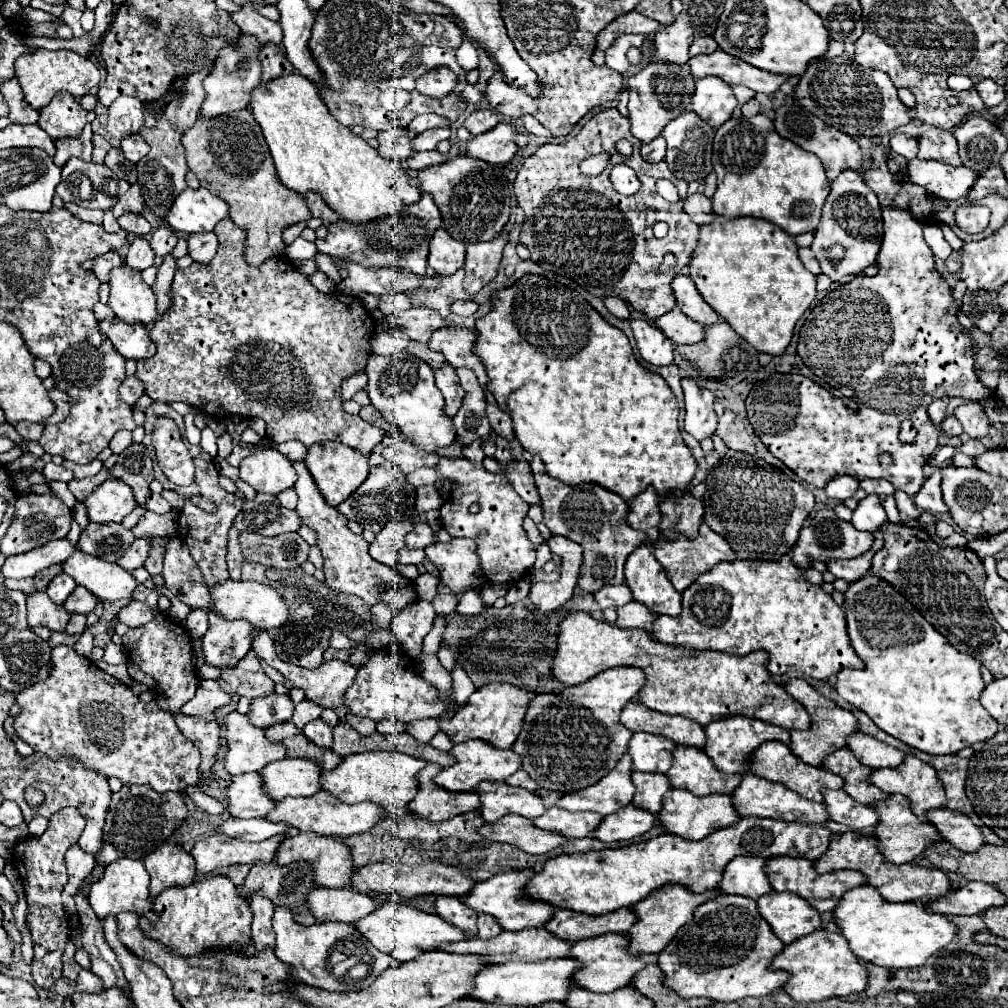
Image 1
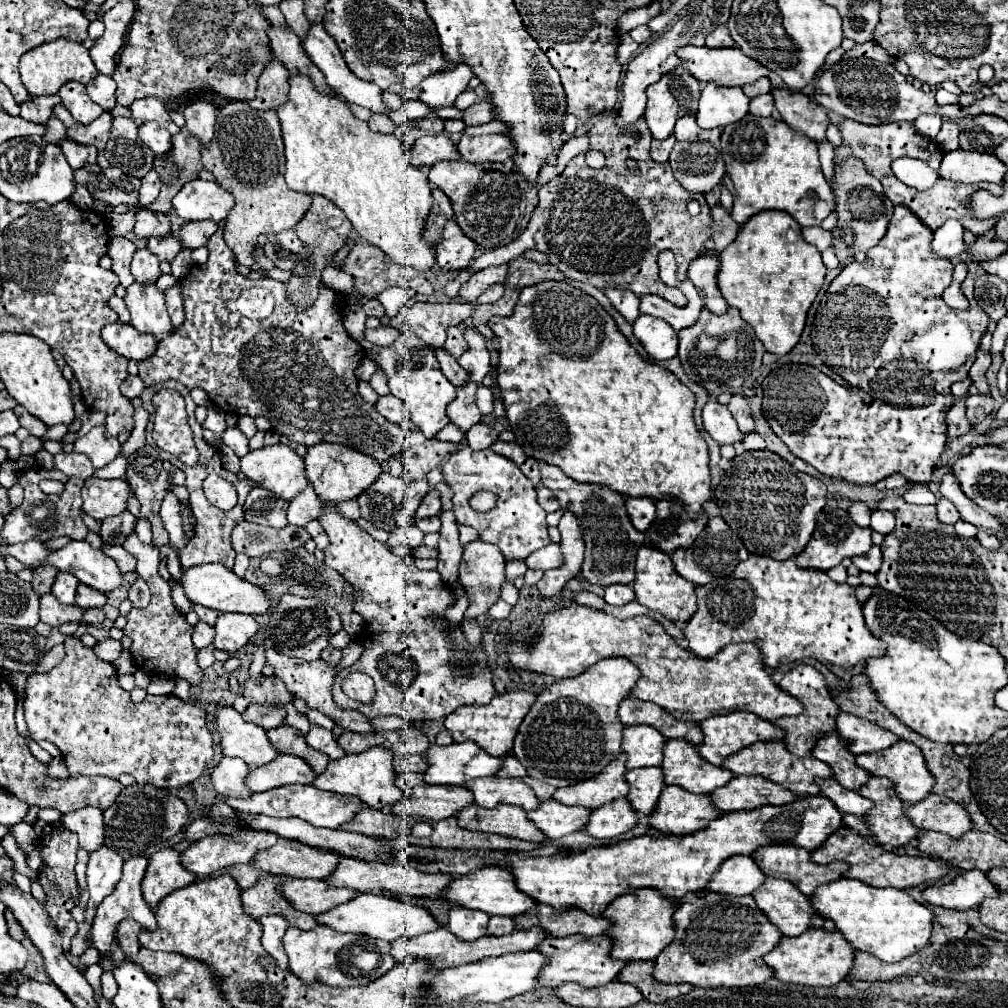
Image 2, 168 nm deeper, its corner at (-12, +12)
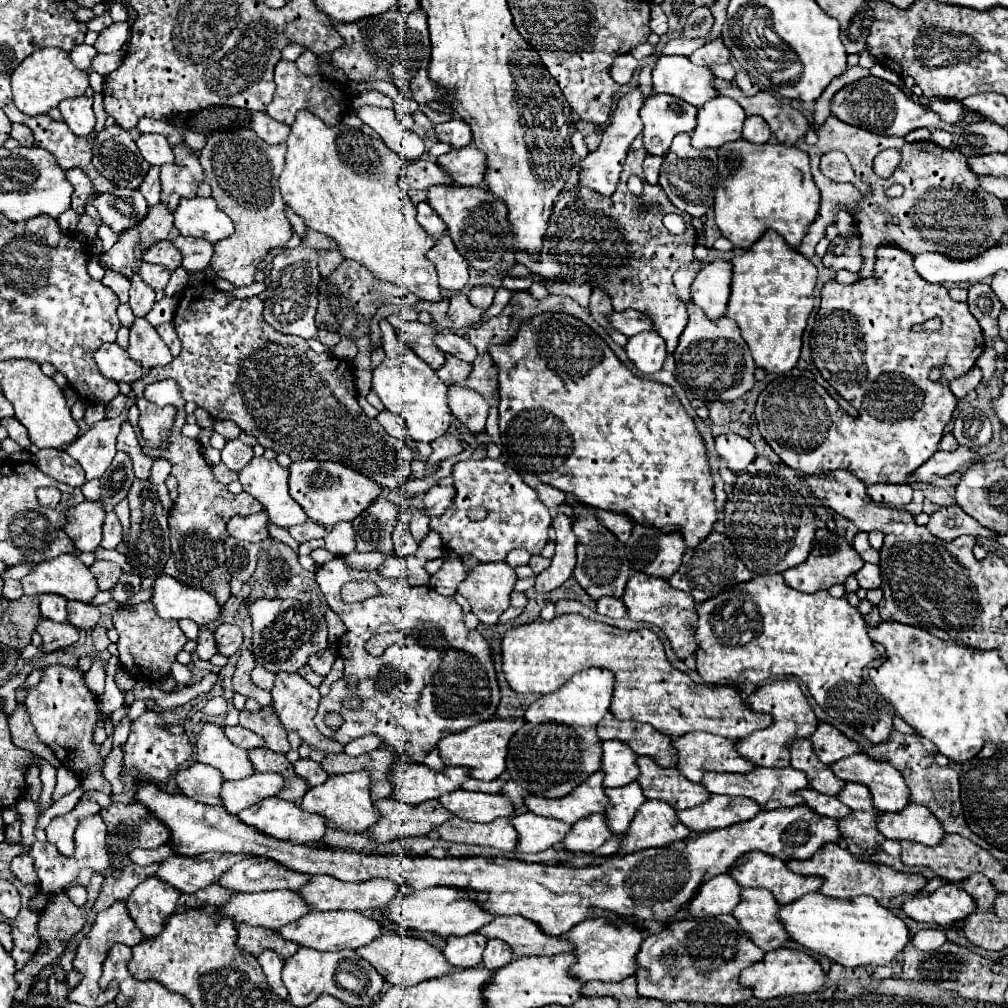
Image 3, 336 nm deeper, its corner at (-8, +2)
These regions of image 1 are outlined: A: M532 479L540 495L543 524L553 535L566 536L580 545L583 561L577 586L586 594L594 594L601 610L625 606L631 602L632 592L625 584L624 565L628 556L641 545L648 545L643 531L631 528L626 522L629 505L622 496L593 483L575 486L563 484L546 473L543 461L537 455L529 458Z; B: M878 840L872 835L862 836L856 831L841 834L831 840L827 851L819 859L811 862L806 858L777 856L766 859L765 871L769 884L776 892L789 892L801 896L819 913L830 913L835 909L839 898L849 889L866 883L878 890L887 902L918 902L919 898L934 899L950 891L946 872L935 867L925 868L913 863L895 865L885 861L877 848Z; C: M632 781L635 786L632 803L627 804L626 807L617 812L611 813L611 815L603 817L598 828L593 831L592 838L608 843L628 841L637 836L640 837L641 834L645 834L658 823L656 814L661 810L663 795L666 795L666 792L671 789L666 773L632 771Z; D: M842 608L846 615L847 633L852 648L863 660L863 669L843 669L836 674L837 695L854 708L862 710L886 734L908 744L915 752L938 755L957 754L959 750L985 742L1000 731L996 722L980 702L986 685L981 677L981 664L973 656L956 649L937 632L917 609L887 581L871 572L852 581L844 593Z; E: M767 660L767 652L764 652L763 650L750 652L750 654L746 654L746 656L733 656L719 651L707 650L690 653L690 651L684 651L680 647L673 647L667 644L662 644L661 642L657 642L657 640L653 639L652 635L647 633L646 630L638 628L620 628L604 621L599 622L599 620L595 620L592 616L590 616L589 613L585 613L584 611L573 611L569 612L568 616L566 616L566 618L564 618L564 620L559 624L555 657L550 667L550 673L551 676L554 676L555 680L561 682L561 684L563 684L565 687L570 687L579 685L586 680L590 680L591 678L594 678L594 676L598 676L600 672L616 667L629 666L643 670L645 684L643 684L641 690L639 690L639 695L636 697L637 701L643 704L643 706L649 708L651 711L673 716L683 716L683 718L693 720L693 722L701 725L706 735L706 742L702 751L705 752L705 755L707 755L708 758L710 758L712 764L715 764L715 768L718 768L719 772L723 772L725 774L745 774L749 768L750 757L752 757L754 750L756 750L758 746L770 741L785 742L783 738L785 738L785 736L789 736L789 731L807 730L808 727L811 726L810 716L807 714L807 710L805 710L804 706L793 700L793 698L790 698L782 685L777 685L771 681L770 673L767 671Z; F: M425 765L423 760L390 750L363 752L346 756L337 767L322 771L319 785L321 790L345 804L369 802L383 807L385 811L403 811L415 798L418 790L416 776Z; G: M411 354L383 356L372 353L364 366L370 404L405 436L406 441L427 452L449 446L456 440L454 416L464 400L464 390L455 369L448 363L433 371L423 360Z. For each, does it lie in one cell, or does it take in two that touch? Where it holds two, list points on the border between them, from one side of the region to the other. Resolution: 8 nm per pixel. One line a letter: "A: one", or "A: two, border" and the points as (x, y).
A: two, border (624, 583), (613, 586), (603, 585), (594, 594)
B: two, border (813, 862), (812, 867), (819, 873), (854, 869), (866, 882)
C: two, border (632, 804), (644, 809), (655, 815)
D: one
E: two, border (703, 727), (715, 719), (730, 715), (745, 715), (784, 727), (788, 731)
F: one
G: two, border (434, 371), (434, 381), (443, 398), (442, 412), (451, 419)

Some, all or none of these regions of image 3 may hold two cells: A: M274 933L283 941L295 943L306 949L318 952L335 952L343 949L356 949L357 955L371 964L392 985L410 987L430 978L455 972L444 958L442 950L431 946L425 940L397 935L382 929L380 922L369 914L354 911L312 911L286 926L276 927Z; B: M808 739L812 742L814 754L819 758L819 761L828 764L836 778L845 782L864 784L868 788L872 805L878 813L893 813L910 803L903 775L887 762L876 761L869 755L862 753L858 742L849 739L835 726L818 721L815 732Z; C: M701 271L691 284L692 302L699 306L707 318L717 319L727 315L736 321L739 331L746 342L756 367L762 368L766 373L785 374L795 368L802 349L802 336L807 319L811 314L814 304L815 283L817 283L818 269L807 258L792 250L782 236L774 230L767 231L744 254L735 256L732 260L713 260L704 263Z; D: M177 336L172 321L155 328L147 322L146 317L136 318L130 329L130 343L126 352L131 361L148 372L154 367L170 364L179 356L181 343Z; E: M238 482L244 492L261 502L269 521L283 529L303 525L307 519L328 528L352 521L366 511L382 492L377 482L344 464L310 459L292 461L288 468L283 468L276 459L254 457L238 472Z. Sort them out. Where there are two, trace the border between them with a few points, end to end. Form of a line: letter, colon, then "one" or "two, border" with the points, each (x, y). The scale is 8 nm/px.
A: two, border (383, 930), (369, 942), (355, 948)
B: two, border (860, 752), (843, 757), (829, 765)
C: two, border (731, 261), (730, 294), (724, 311), (725, 314)
D: two, border (156, 328), (156, 333), (166, 345), (173, 358)
E: two, border (288, 468), (288, 493), (308, 518)

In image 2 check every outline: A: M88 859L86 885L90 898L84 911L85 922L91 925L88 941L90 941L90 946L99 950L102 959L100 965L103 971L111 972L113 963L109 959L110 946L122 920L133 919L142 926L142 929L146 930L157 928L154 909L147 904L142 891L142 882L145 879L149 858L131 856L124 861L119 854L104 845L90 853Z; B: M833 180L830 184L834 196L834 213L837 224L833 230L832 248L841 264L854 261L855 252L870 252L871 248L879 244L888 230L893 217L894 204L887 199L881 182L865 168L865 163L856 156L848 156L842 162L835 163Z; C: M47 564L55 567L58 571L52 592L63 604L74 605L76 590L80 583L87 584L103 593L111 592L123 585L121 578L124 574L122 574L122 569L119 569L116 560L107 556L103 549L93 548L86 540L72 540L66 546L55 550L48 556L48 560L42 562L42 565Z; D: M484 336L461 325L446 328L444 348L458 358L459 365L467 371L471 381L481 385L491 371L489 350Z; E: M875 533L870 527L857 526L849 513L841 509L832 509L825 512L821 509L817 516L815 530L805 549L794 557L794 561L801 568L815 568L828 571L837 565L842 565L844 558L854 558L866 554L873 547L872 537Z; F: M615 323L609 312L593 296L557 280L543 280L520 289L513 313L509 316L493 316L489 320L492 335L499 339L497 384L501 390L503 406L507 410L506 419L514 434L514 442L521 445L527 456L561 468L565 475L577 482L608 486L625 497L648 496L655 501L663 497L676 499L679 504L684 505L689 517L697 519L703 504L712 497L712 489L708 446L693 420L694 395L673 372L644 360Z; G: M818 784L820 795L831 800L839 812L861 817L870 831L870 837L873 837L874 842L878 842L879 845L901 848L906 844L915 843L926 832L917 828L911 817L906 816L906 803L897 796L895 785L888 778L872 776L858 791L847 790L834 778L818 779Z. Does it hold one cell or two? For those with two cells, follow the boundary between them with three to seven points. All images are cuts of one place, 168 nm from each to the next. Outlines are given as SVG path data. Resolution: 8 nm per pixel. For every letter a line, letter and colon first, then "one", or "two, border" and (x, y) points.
A: two, border (124, 861), (121, 867), (121, 877), (113, 889), (94, 908), (91, 925)
B: one
C: two, border (58, 571), (70, 571), (78, 579), (79, 583)
D: two, border (465, 328), (463, 330), (463, 337), (466, 341), (467, 350), (458, 358)
E: one
F: one
G: two, border (858, 790), (873, 803), (863, 818)

